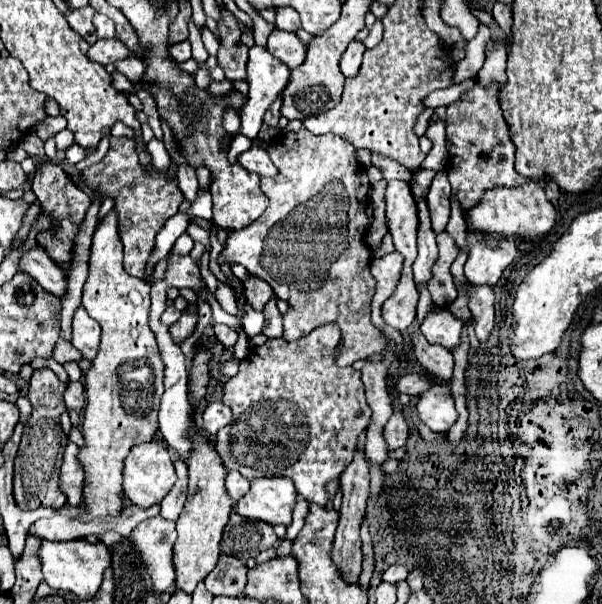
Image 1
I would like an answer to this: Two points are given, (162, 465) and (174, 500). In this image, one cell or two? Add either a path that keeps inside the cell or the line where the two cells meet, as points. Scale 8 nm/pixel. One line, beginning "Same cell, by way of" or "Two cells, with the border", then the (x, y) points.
Two cells, with the border (159, 504), (177, 480), (174, 457)

